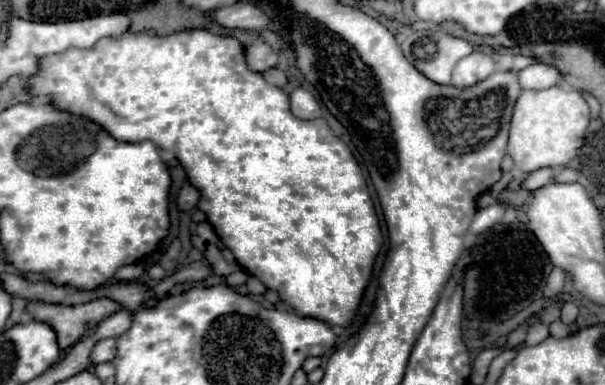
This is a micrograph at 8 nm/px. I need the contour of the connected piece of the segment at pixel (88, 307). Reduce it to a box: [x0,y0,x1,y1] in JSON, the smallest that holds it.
[28,298,122,350]

